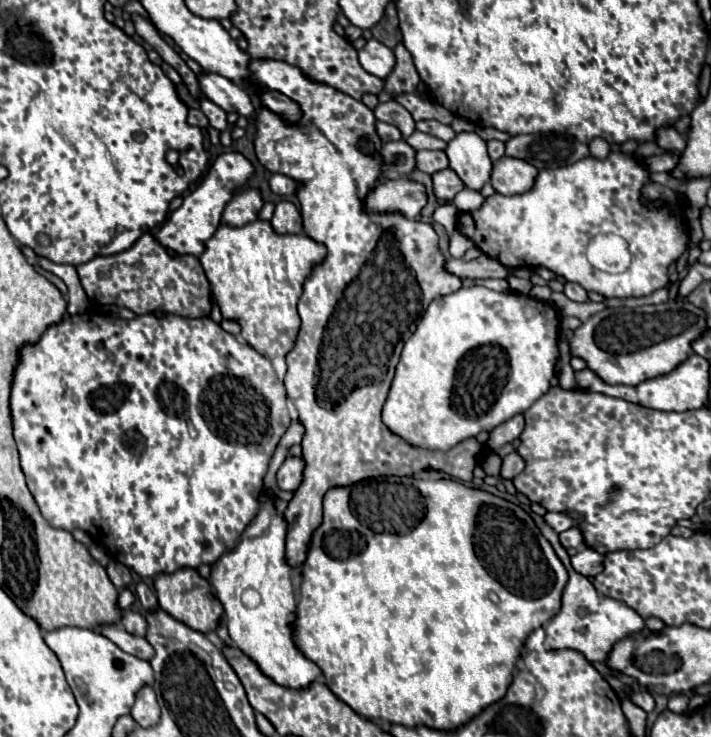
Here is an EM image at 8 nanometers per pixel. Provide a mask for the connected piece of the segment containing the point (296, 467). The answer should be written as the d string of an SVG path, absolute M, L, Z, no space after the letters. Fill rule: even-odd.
M288 456L276 474L276 484L282 490L296 490L302 482L302 472L304 472L304 460L300 456L298 458Z

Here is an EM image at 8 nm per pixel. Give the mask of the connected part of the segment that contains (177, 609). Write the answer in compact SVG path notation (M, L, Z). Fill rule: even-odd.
M184 568L184 570L172 572L172 574L158 574L154 588L156 588L160 608L164 612L168 612L172 618L184 622L186 626L190 626L192 630L198 630L202 634L214 632L218 628L218 624L224 616L224 608L218 602L218 598L212 594L210 584L204 578L200 578L200 574L196 570Z

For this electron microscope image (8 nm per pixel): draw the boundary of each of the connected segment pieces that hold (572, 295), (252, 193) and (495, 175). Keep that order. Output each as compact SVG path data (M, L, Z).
M566 282L564 294L566 294L570 300L574 300L574 302L588 302L588 300L590 300L590 298L588 298L588 292L586 292L580 284L572 284L572 282Z
M248 188L248 190L236 192L224 208L222 222L230 224L230 226L250 224L258 218L262 204L264 204L264 200L262 200L262 194L258 188Z
M502 156L494 162L490 184L498 194L522 194L532 188L536 174L538 170L526 160Z

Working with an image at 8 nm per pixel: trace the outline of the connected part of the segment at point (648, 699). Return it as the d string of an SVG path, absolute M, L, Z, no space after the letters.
M634 692L632 696L630 696L630 700L632 700L632 704L636 704L638 708L642 708L644 712L652 712L654 710L654 698L650 696L650 692Z

